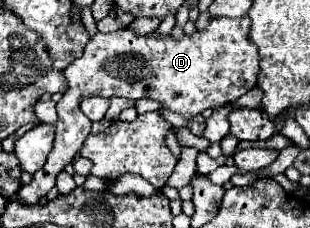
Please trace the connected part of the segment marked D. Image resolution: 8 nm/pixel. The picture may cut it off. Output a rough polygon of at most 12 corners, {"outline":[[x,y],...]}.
{"outline":[[249,16],[191,38],[97,34],[65,68],[35,206],[91,132],[99,92],[195,118],[257,86]]}

